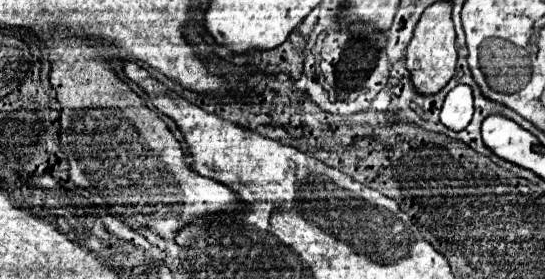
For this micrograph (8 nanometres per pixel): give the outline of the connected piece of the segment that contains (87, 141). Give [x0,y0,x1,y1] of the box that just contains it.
[61,105,237,239]

